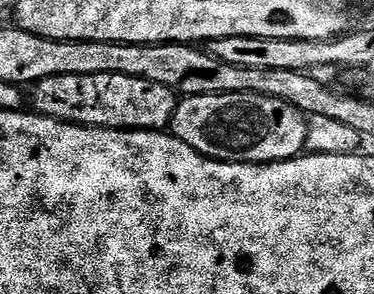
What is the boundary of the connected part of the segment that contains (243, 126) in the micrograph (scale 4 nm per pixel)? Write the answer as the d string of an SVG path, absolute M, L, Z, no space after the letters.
M208 94L207 96L182 97L173 114L171 133L183 144L191 144L195 152L220 162L285 162L296 158L305 150L307 118L299 108L283 100L258 94Z

